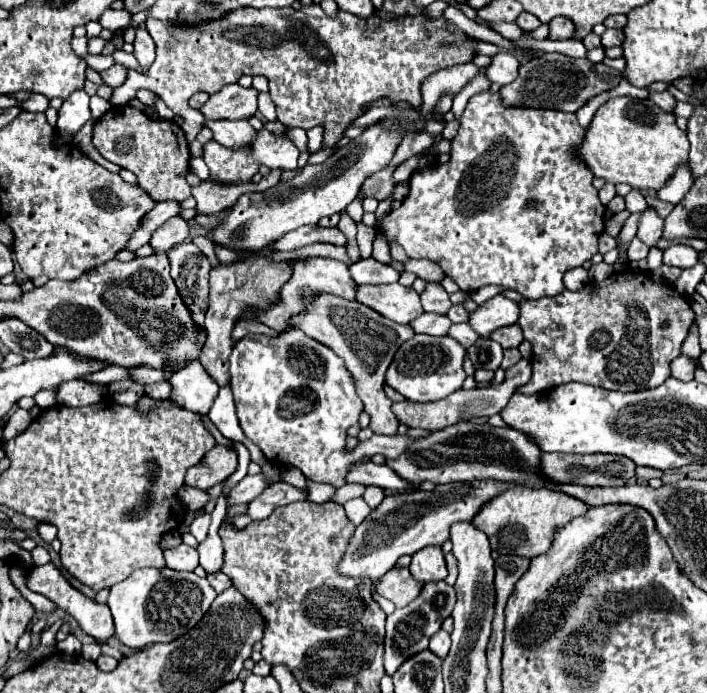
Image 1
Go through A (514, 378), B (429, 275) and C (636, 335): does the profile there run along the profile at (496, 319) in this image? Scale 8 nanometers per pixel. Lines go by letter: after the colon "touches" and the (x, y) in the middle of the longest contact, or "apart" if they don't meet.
A: apart
B: apart
C: touches (519, 311)

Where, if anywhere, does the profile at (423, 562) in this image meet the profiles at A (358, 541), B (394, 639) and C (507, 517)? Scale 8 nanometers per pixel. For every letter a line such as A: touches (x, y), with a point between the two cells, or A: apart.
A: touches (424, 547)
B: touches (433, 581)
C: apart

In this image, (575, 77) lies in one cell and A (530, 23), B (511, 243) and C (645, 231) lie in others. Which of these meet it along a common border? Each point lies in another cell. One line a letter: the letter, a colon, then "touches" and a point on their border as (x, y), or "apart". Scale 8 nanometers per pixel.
A: apart
B: touches (532, 107)
C: apart

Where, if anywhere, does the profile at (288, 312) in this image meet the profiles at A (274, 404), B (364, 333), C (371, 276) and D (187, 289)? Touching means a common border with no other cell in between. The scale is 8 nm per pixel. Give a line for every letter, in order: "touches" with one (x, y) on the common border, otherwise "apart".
A: touches (285, 330)
B: touches (332, 294)
C: touches (351, 277)
D: apart

